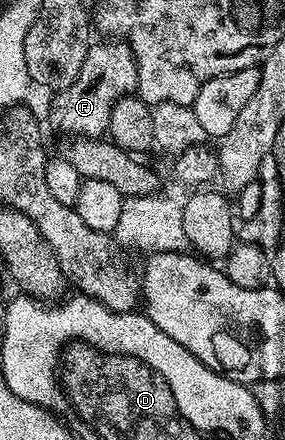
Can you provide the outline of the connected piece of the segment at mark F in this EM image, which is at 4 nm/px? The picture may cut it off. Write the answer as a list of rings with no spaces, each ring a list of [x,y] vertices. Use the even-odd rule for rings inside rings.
[[[124,42],[90,43],[87,58],[83,58],[83,67],[79,78],[71,82],[63,91],[52,97],[53,105],[49,108],[49,120],[69,138],[87,136],[101,138],[108,133],[111,110],[121,96],[137,91],[137,63],[133,51]]]

